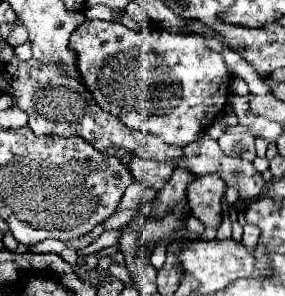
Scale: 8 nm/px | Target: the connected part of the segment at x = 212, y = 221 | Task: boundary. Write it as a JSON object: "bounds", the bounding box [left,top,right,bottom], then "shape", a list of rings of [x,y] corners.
{"bounds":[187,175,225,227],"shape":[[[217,175],[197,177],[187,187],[191,213],[205,227],[217,227],[223,221],[223,205],[221,205],[223,193],[225,193],[225,183]]]}

